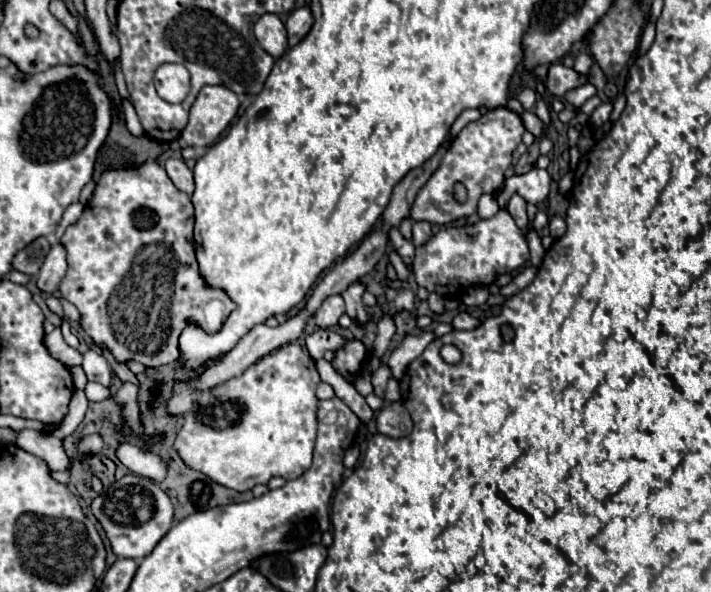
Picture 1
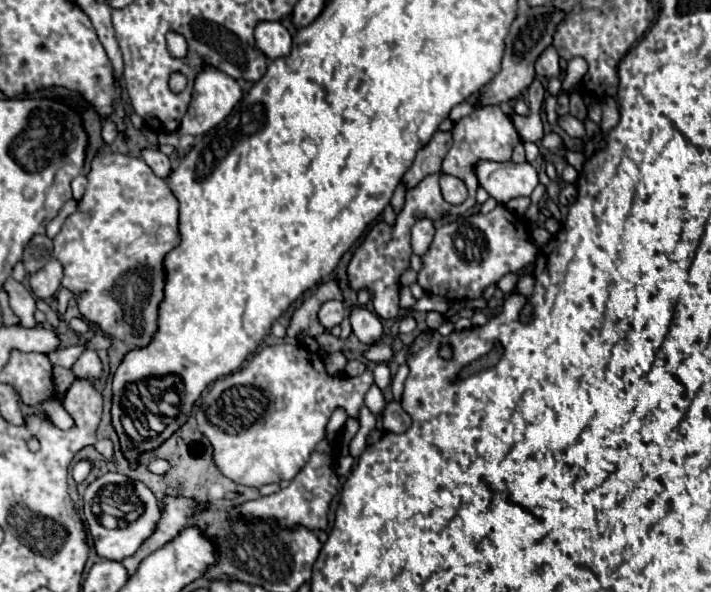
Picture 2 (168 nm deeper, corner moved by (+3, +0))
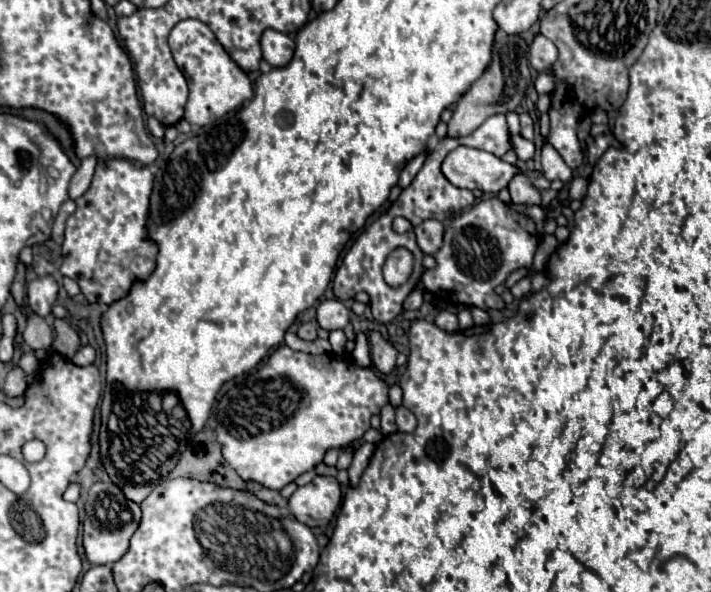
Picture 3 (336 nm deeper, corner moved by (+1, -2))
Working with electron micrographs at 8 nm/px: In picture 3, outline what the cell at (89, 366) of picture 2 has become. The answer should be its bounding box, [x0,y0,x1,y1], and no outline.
[71,346,95,366]

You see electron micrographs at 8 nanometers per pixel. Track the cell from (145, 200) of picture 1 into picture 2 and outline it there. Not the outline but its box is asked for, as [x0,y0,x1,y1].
[53,152,179,348]

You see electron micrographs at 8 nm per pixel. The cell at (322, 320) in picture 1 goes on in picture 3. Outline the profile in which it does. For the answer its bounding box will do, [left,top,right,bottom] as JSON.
[317,300,349,330]

